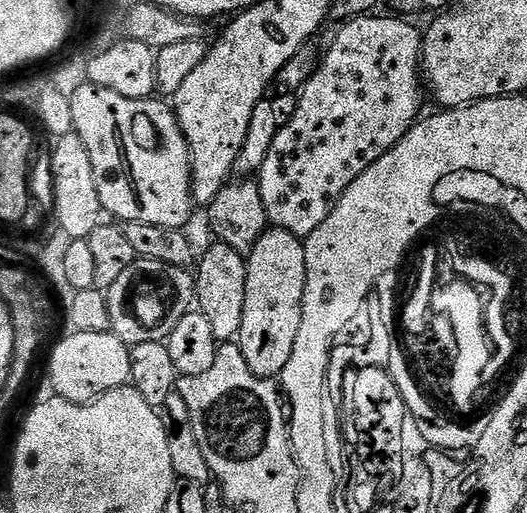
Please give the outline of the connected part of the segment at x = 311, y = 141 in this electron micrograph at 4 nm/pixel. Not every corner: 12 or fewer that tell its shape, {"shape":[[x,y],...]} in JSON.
{"shape":[[349,18],[258,181],[309,238],[416,125],[422,34]]}

